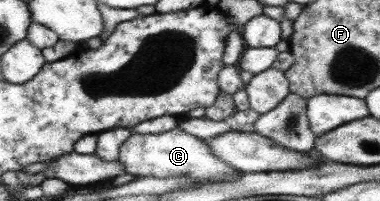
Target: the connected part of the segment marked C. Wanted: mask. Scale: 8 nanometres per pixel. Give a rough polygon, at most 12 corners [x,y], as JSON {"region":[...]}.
{"region":[[176,127],[131,134],[125,173],[211,179],[237,170]]}

